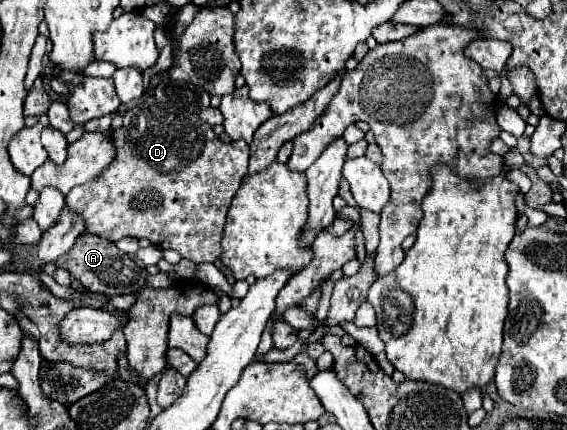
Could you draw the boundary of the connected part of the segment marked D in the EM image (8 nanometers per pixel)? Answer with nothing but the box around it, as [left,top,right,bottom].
[66,97,248,263]

